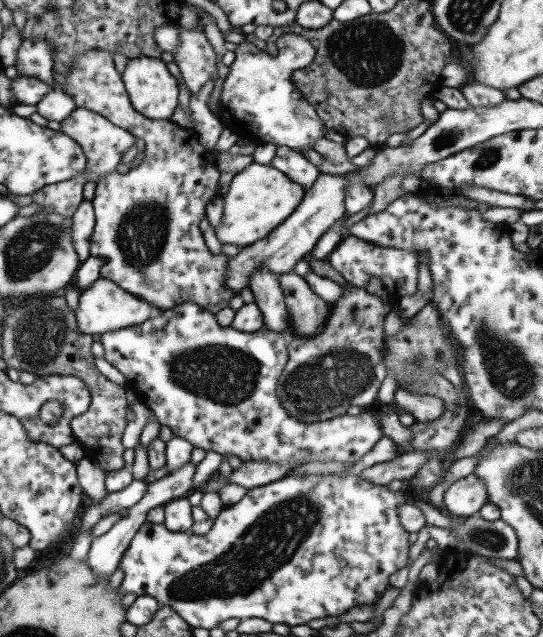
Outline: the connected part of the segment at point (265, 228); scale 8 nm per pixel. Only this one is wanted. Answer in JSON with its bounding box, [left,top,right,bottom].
[216,162,305,246]

